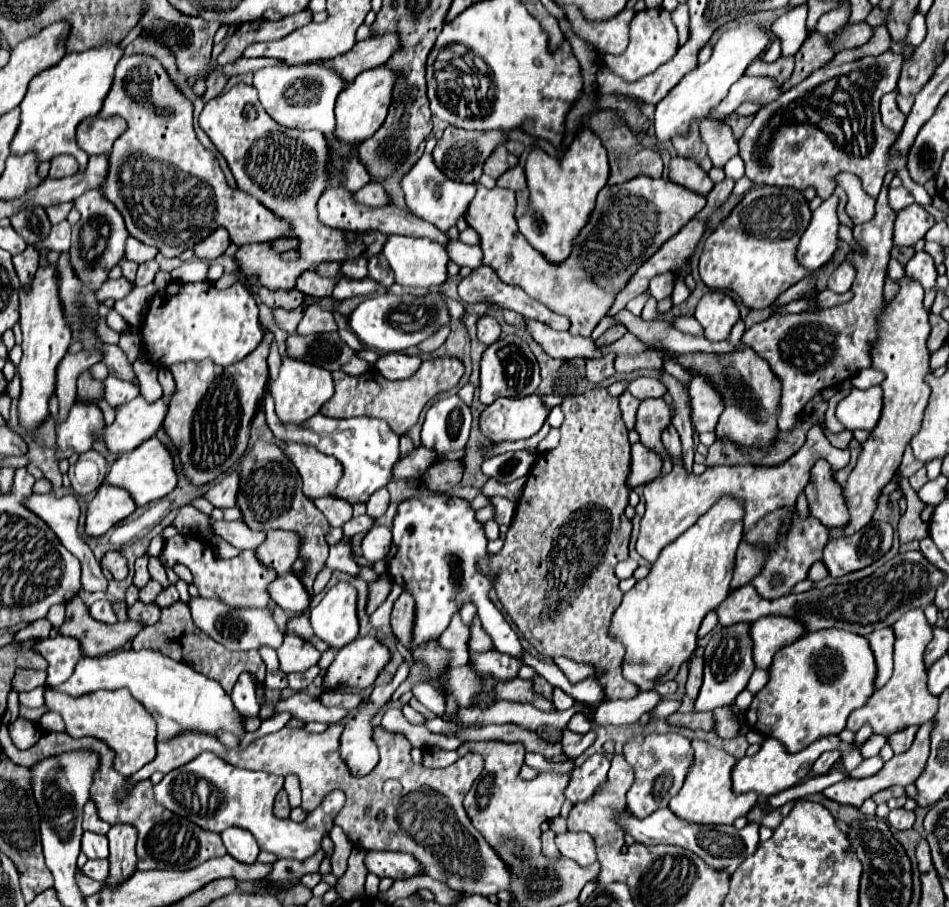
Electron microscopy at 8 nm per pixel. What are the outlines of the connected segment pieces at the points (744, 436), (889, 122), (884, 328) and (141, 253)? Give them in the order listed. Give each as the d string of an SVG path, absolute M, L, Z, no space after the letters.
M743 347L729 355L691 353L691 355L673 355L673 357L679 365L709 377L709 381L723 395L727 407L717 423L715 429L717 437L727 437L733 443L753 445L753 447L769 447L775 441L775 435L779 431L777 409L781 399L781 383L759 355L753 355L751 349Z
M897 91L887 93L887 95L881 97L881 119L883 119L883 125L885 125L885 127L889 127L889 129L901 133L901 129L903 129L907 117L899 111L899 107L897 107L897 103L895 103L895 95L897 95Z
M903 279L899 283L899 295L885 307L879 319L879 343L875 343L871 351L873 369L879 369L887 375L881 383L883 415L875 431L863 443L861 455L849 473L847 483L843 485L843 499L847 509L853 511L855 531L871 521L883 487L893 479L911 435L921 427L923 411L929 399L929 387L925 383L925 375L931 373L929 351L925 345L929 331L929 313L923 307L923 287L917 281Z
M133 237L127 239L127 251L125 251L125 257L127 257L129 261L145 263L147 259L155 259L155 255L157 255L157 249L145 247L141 241L135 241Z

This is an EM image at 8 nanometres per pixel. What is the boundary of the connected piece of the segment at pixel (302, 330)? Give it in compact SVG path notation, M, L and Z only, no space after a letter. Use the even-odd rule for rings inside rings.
M319 305L307 307L305 315L297 327L297 333L299 335L311 335L311 333L327 333L327 331L337 331L333 313L321 309Z

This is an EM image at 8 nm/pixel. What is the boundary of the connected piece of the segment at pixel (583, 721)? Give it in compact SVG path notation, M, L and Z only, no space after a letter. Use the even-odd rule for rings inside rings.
M579 713L579 715L575 715L569 723L567 723L567 727L565 729L569 729L569 731L573 731L573 733L587 733L589 729L591 729L591 723L587 721L587 717L585 717L585 713Z

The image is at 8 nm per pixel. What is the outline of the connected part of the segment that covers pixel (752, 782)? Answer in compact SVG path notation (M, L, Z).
M837 735L833 737L825 737L825 739L819 739L817 743L811 743L809 747L805 747L803 751L799 753L787 753L785 747L773 739L773 737L767 737L761 745L761 749L753 755L753 757L743 757L737 761L735 769L733 769L733 791L735 793L747 793L747 791L755 791L759 795L777 795L789 787L793 787L797 781L801 781L813 767L813 763L819 759L821 753L825 751L831 751L831 749L840 749L843 759L843 766L847 772L851 772L861 761L864 760L861 757L860 749L855 744L849 744L843 741L839 741Z

